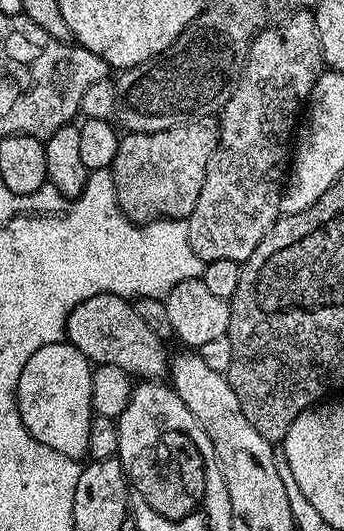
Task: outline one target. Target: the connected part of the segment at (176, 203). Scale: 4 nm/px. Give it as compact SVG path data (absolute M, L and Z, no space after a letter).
M214 115L155 133L127 132L119 140L116 159L112 166L116 199L123 215L130 221L137 221L139 225L146 225L149 221L189 218L196 207L196 199L200 199L200 187L204 187L208 163L217 146L218 117Z

